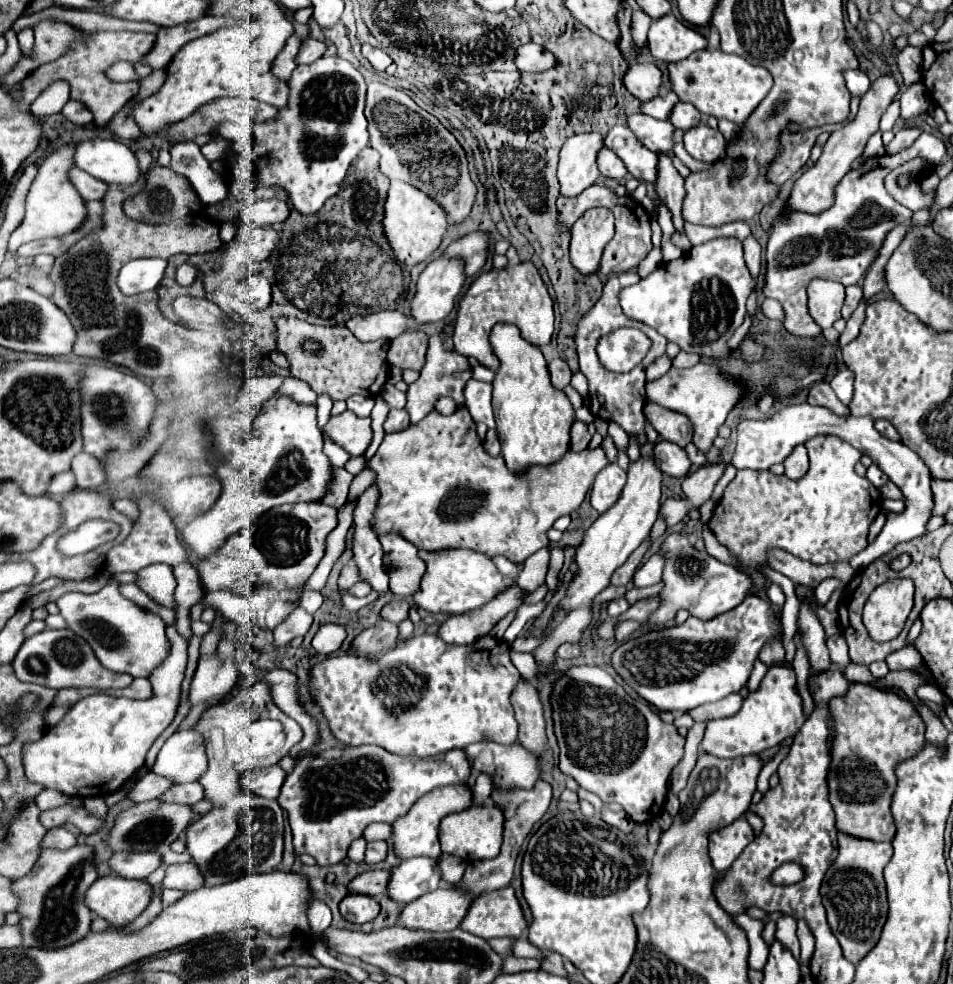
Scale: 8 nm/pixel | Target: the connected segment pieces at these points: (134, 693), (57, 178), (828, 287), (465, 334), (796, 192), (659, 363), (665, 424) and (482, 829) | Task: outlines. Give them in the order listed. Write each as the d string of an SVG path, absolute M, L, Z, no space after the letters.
M135 678L131 686L123 688L121 692L117 692L117 696L125 696L125 698L149 698L153 696L151 684L147 678Z
M65 144L57 148L53 154L49 154L39 166L39 172L27 194L27 214L9 240L11 252L15 252L21 244L31 240L71 234L87 220L85 200L79 196L79 192L75 190L75 186L69 182L69 176L67 176L69 168L73 168L73 154L75 154L75 144Z
M815 278L807 286L809 314L821 328L831 328L841 318L841 306L845 300L845 286L833 280Z
M521 262L517 266L507 266L503 270L485 272L471 284L467 294L459 302L455 334L453 334L455 350L467 358L475 356L485 368L497 372L499 358L491 352L489 332L499 322L517 326L521 336L537 348L551 342L553 322L555 322L553 300L547 292L547 286L543 284L537 268L531 262Z
M881 76L867 92L865 96L861 96L861 104L859 104L859 112L853 118L853 122L845 124L841 130L833 132L831 138L827 140L821 158L813 164L813 168L809 168L793 186L793 192L785 204L785 212L807 212L807 214L819 214L823 210L827 210L833 204L835 198L835 186L839 184L839 180L851 170L851 164L855 158L859 158L865 150L865 144L869 140L871 134L875 134L879 130L879 120L883 116L883 112L887 110L887 106L893 102L893 98L897 96L897 82L893 76Z
M665 354L661 358L657 358L649 368L647 368L647 380L655 380L655 378L661 378L667 370L671 368L671 358Z
M647 402L643 412L663 440L669 440L681 448L691 442L691 420L687 420L687 416L661 408L653 402Z
M473 806L463 812L449 814L441 820L441 852L453 854L461 860L475 862L475 860L485 860L493 858L499 854L501 842L503 842L503 812L497 806Z

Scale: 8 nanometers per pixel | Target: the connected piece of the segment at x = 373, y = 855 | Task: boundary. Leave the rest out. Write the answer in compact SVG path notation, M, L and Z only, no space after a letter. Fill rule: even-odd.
M369 842L367 844L367 856L365 856L365 862L367 864L377 864L381 860L385 860L387 856L387 846L385 842ZM383 844L383 846L381 846Z

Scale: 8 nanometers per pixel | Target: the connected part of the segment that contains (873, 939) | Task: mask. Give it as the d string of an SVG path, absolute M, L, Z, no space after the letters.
M839 832L839 856L825 874L825 880L821 884L821 896L827 910L829 926L851 964L857 964L861 958L865 958L879 942L883 924L887 920L887 892L883 868L887 866L891 856L893 848L889 842L859 840Z

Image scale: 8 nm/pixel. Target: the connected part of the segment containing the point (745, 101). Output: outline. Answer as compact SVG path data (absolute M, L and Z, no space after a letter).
M699 50L679 64L669 64L669 78L673 92L681 102L691 102L699 112L731 122L745 122L751 112L773 88L771 74L763 66L749 64L747 60L725 54L723 50Z

